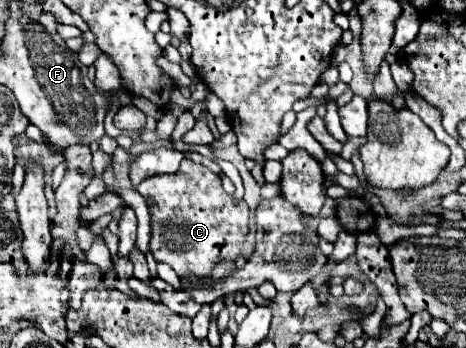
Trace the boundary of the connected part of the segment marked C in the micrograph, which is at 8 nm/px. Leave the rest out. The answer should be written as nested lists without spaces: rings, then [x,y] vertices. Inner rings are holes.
[[[183,159],[177,173],[149,177],[139,185],[137,191],[151,199],[149,251],[155,261],[171,265],[181,279],[209,279],[215,263],[221,259],[235,261],[243,255],[251,219],[249,207],[245,201],[237,201],[235,197],[227,195],[221,187],[219,175],[215,175],[209,167]],[[173,217],[179,217],[179,225],[161,227]]]

